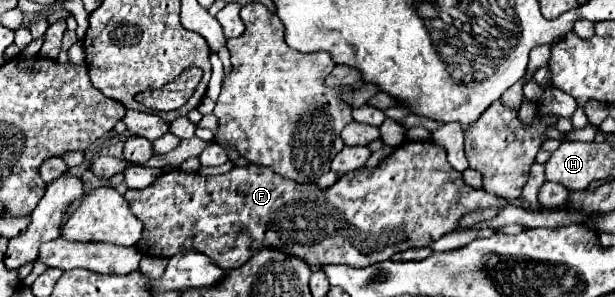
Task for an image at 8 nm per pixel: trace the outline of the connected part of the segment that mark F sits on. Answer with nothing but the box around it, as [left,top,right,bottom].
[124,141,524,269]

